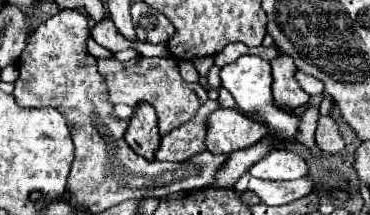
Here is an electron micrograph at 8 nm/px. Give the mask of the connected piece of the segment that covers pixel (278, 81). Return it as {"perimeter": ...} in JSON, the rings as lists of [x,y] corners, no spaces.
{"perimeter":[[[281,54],[271,62],[273,66],[273,96],[275,104],[287,112],[293,112],[297,106],[309,102],[309,94],[303,92],[295,80],[295,64],[287,54]]]}

